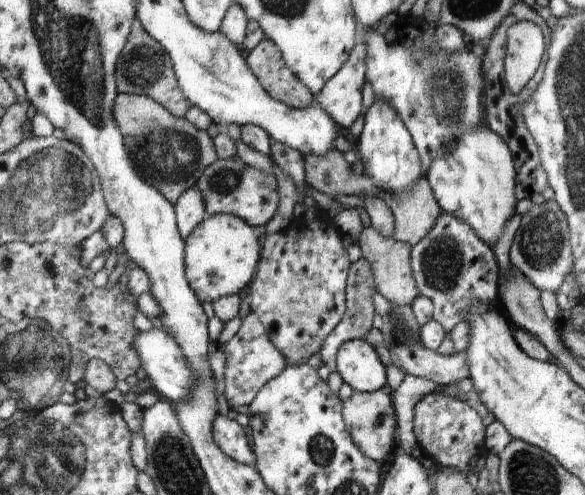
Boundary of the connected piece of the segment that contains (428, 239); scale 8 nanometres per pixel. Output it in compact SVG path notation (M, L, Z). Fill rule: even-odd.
M442 211L442 214L436 220L436 224L432 226L432 230L418 244L412 247L410 264L412 264L412 272L414 272L418 292L432 302L434 306L433 319L444 328L447 334L450 330L454 330L456 324L460 324L462 320L467 320L468 308L474 302L482 304L484 308L490 308L496 298L501 298L500 281L502 275L498 260L496 260L496 254L476 236L472 228L464 220L459 220L452 213L448 214L448 212Z

